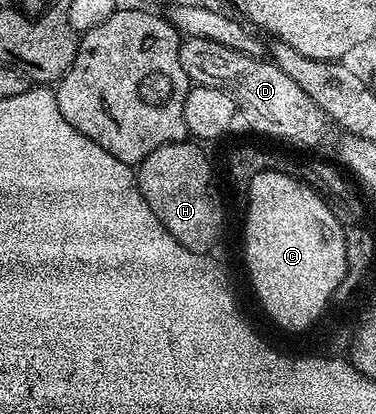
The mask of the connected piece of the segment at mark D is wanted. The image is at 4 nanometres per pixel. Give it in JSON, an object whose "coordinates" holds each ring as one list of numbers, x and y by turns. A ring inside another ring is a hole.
{"coordinates":[[193,39,191,43,192,57,187,57,184,66,189,81,224,89,243,111,245,108,250,115,265,120,276,136,285,136,296,144,312,144,319,138,320,127,326,124,320,107,302,86,282,74,271,59,247,56,245,52,230,50,230,46,222,46,213,40]]}

